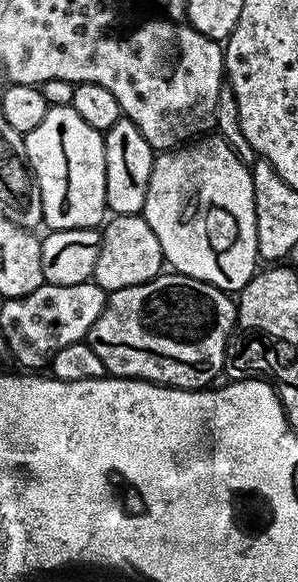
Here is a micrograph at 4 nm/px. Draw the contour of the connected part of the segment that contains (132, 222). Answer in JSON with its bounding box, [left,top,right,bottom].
[91,213,165,294]

